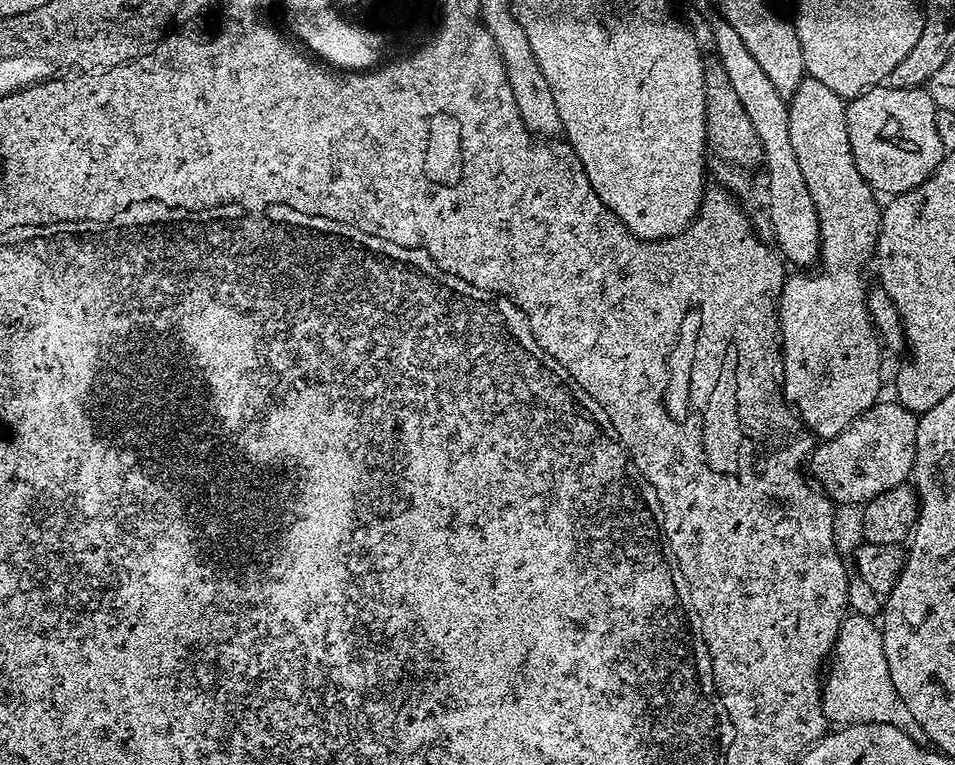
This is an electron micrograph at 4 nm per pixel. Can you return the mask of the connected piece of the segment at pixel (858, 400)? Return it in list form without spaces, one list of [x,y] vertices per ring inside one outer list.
[[[805,75],[804,79],[800,81],[798,87],[792,91],[792,93],[787,97],[788,101],[788,113],[790,114],[790,142],[794,146],[794,155],[798,157],[798,166],[802,169],[802,178],[806,178],[806,190],[810,190],[810,198],[814,198],[814,206],[818,210],[818,222],[820,223],[820,259],[818,263],[811,270],[800,270],[795,274],[797,276],[789,275],[784,282],[784,289],[780,295],[780,307],[778,309],[778,315],[780,318],[780,351],[782,353],[782,395],[789,405],[792,404],[796,407],[796,412],[800,415],[800,420],[813,432],[814,435],[818,436],[821,441],[832,440],[836,435],[842,434],[844,430],[856,418],[863,415],[864,412],[870,410],[871,407],[874,407],[877,404],[877,401],[881,399],[882,394],[880,394],[880,352],[882,353],[882,341],[879,336],[876,335],[876,327],[872,324],[872,315],[868,312],[868,293],[869,289],[864,288],[864,267],[869,267],[870,261],[873,259],[875,250],[876,250],[876,239],[880,233],[880,213],[882,211],[882,204],[879,200],[877,193],[872,191],[872,187],[864,181],[862,174],[858,174],[858,166],[854,166],[854,154],[850,150],[850,134],[846,130],[846,100],[845,97],[834,94],[834,90],[830,90],[830,86],[826,86],[822,82],[818,82],[813,76]]]

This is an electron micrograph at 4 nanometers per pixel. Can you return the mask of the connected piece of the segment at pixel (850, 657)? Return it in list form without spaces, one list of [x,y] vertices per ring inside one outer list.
[[[845,615],[838,630],[836,645],[832,647],[830,667],[822,680],[820,701],[829,725],[885,724],[902,730],[914,741],[925,739],[918,722],[914,722],[914,714],[910,714],[906,702],[902,702],[902,694],[898,694],[898,690],[894,690],[894,682],[890,682],[882,628],[873,617]]]

